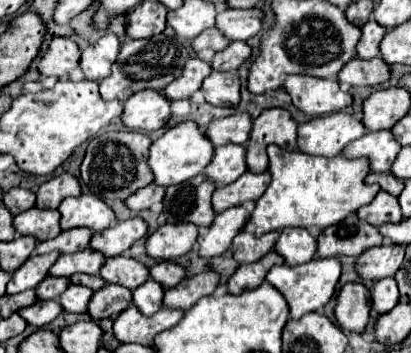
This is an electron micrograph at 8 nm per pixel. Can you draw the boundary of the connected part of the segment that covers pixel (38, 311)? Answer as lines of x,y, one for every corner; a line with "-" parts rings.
38,301
38,303
30,305
30,307
24,307
18,313
28,321
28,325
44,327
62,313
62,305
58,301

